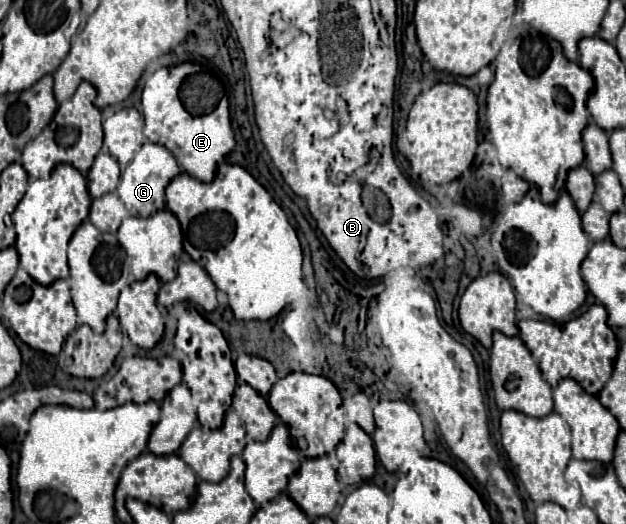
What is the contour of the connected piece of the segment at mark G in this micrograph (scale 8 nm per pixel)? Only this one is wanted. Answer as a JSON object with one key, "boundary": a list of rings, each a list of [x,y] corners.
{"boundary":[[[144,143],[144,145],[134,153],[134,159],[130,161],[130,165],[122,167],[122,165],[118,163],[118,167],[120,167],[120,179],[118,179],[116,189],[110,191],[110,193],[116,193],[116,195],[122,199],[122,203],[126,205],[126,209],[128,209],[130,215],[134,215],[134,217],[148,217],[148,215],[152,215],[152,213],[164,209],[164,191],[166,191],[168,183],[180,173],[180,167],[178,167],[174,155],[170,155],[170,151],[166,151],[166,147],[162,147],[162,145],[158,145],[158,143]]]}

